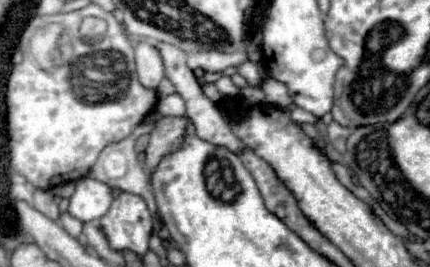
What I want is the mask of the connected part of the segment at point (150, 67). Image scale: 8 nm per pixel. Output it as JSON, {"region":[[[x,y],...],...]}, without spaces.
{"region":[[[140,41],[136,45],[136,69],[142,85],[146,87],[158,87],[158,83],[164,79],[164,61],[152,43]]]}

